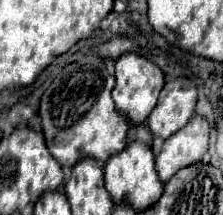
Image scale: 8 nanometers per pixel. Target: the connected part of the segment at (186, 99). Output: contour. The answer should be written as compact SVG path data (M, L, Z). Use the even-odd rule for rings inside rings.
M176 78L164 84L158 104L148 116L148 128L154 138L170 138L194 116L196 86L188 78Z

